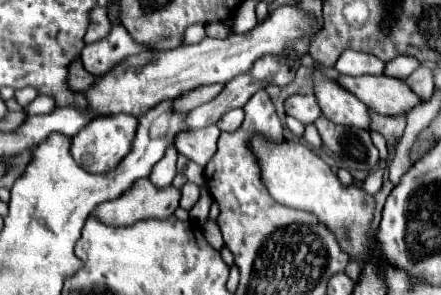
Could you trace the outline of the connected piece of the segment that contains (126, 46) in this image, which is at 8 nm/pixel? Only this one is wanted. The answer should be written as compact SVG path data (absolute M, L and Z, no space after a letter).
M113 24L111 32L105 38L93 44L85 44L81 52L81 62L91 74L101 76L113 66L117 66L119 62L123 62L125 58L135 56L145 50L149 50L149 46L137 44L123 24Z

